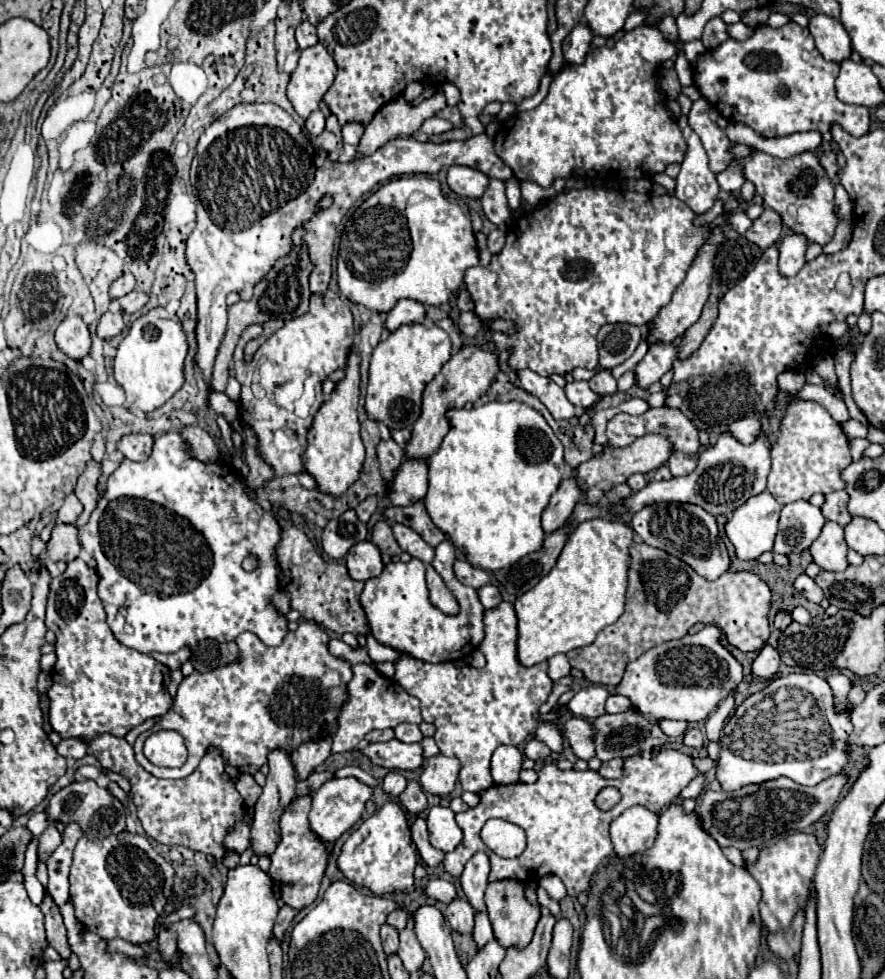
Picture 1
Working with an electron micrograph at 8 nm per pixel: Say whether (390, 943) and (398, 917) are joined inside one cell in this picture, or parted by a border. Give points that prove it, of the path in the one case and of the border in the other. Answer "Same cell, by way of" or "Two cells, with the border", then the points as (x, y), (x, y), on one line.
Two cells, with the border (386, 923), (388, 924), (388, 926), (392, 926), (392, 928), (395, 928), (397, 931), (399, 931)

